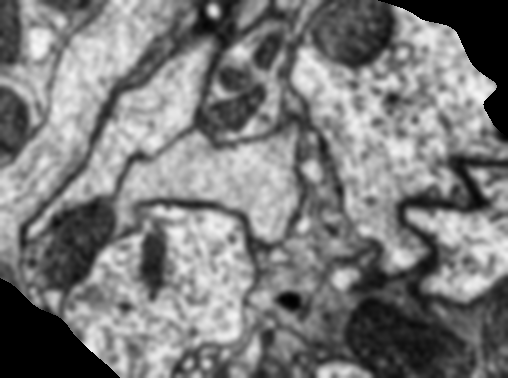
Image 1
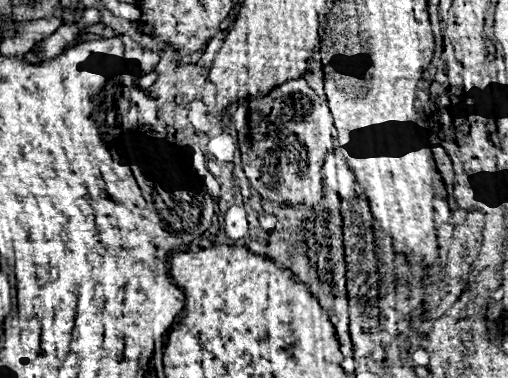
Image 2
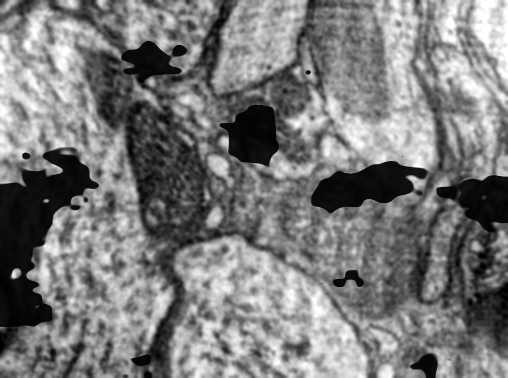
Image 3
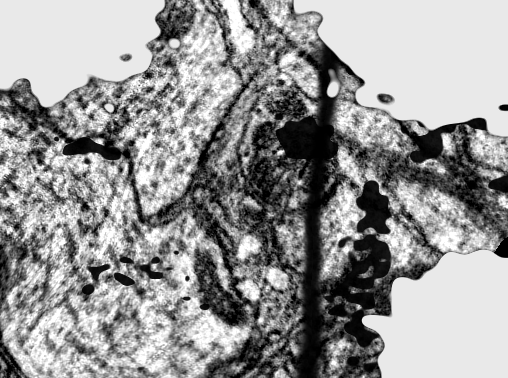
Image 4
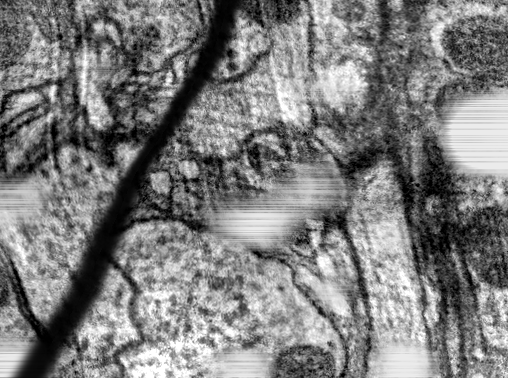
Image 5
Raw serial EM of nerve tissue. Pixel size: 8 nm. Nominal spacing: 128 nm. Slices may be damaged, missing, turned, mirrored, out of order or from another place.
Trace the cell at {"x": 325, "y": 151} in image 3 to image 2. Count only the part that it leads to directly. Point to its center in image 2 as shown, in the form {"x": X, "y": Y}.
{"x": 337, "y": 174}

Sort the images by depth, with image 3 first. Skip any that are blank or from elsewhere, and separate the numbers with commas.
3, 2, 4, 5, 1

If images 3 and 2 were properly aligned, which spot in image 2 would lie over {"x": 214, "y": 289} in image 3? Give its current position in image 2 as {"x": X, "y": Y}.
{"x": 214, "y": 299}

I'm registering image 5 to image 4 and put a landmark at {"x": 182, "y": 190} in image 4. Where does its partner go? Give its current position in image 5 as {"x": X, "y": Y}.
{"x": 162, "y": 222}

